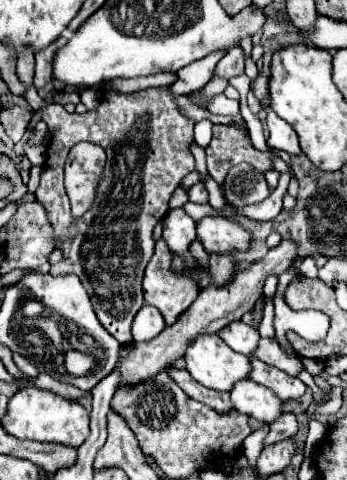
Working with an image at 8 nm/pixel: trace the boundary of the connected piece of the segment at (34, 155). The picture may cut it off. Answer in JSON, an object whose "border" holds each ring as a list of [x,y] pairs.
{"border":[[[25,143],[25,155],[31,161],[31,165],[43,165],[43,161],[45,161],[45,145],[29,145],[29,143]]]}

